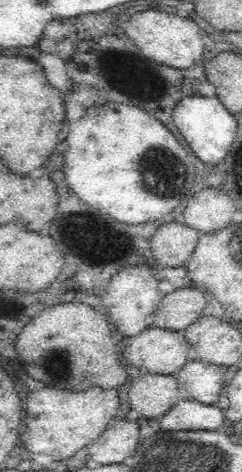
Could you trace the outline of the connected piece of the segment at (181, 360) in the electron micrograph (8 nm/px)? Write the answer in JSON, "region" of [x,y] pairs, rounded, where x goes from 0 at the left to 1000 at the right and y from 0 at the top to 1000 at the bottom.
{"region":[[[620,691],[570,710],[550,710],[537,731],[496,735],[512,735],[512,744],[500,744],[508,756],[541,765],[554,778],[587,778],[628,792],[723,794],[777,765],[781,729],[756,699],[719,701]]]}

